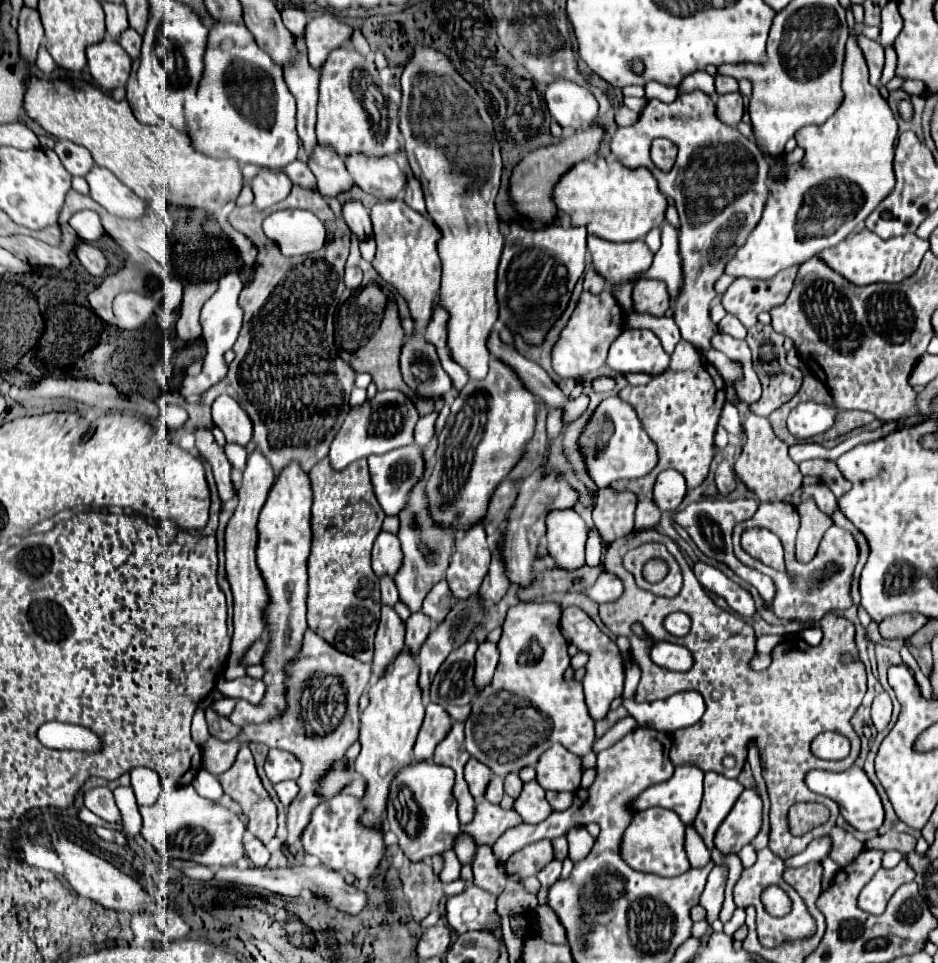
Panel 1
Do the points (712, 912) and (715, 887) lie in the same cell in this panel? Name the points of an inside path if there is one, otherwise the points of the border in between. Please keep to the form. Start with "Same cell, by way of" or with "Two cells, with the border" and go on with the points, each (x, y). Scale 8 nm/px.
Same cell, by way of (710, 900)

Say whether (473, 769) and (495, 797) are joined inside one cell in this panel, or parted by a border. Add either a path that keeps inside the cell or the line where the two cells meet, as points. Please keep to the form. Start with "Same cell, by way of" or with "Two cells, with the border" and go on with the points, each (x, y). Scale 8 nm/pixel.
Two cells, with the border (484, 798), (485, 792), (488, 790), (488, 785), (493, 775)

